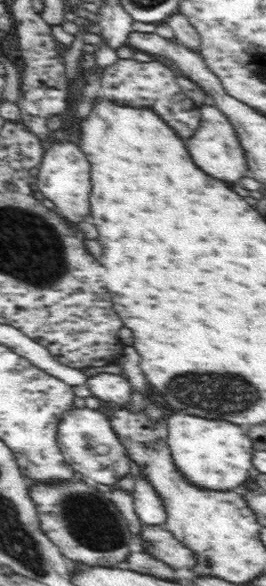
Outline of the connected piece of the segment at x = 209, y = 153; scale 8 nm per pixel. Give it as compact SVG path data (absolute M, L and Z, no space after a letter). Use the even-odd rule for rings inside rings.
M202 104L198 107L202 122L200 128L192 138L185 140L186 148L192 160L202 172L206 172L212 178L228 182L228 186L234 186L240 178L248 176L246 157L238 140L238 135L224 113L214 105Z

